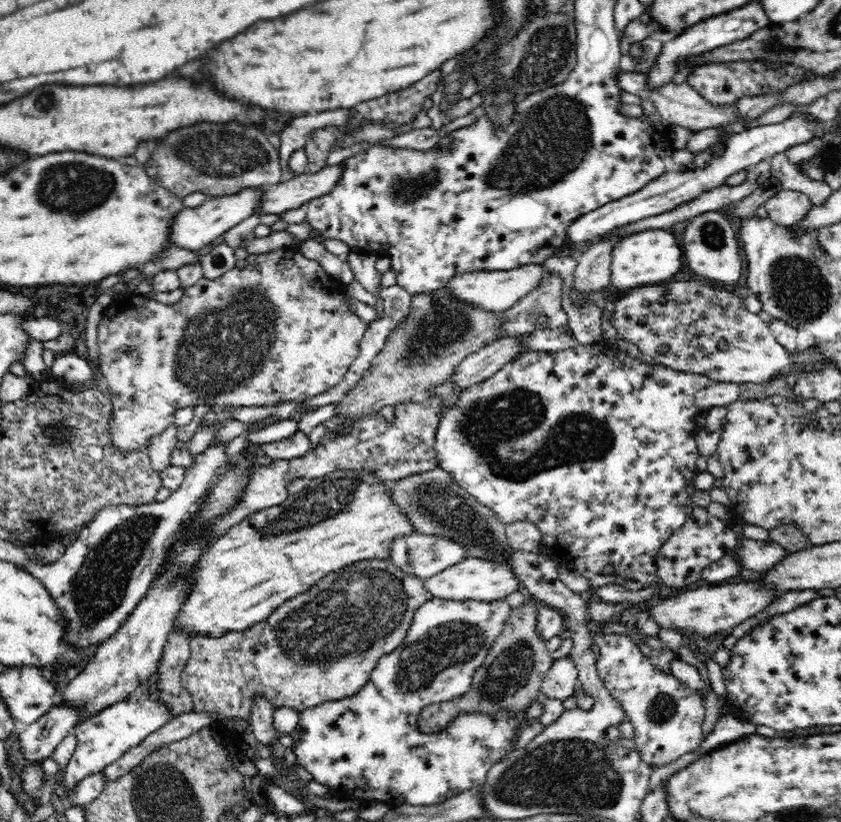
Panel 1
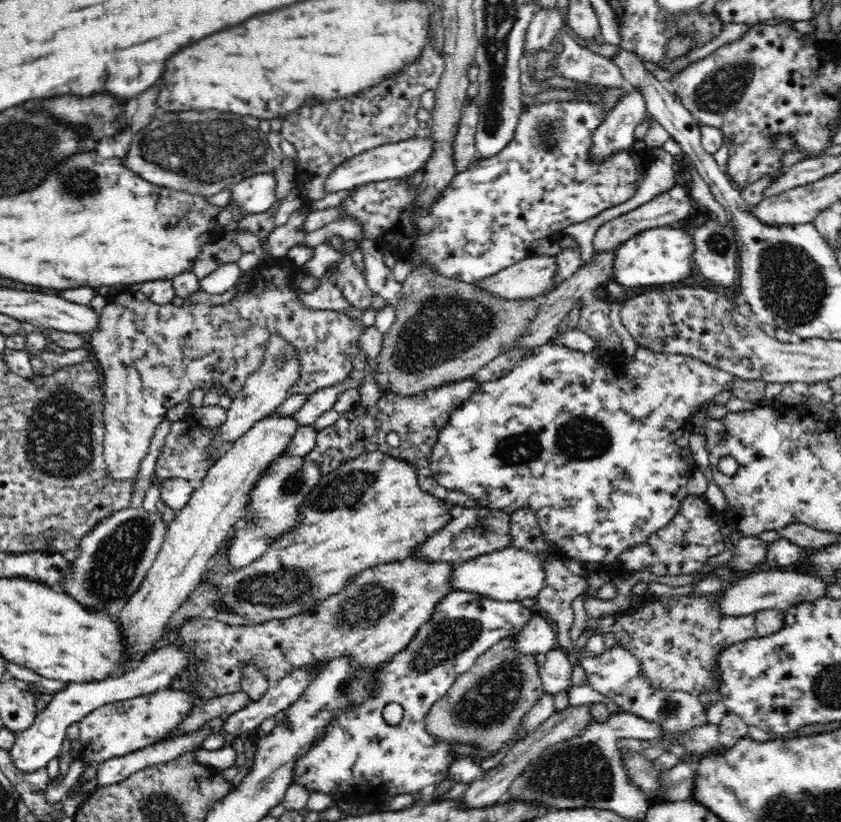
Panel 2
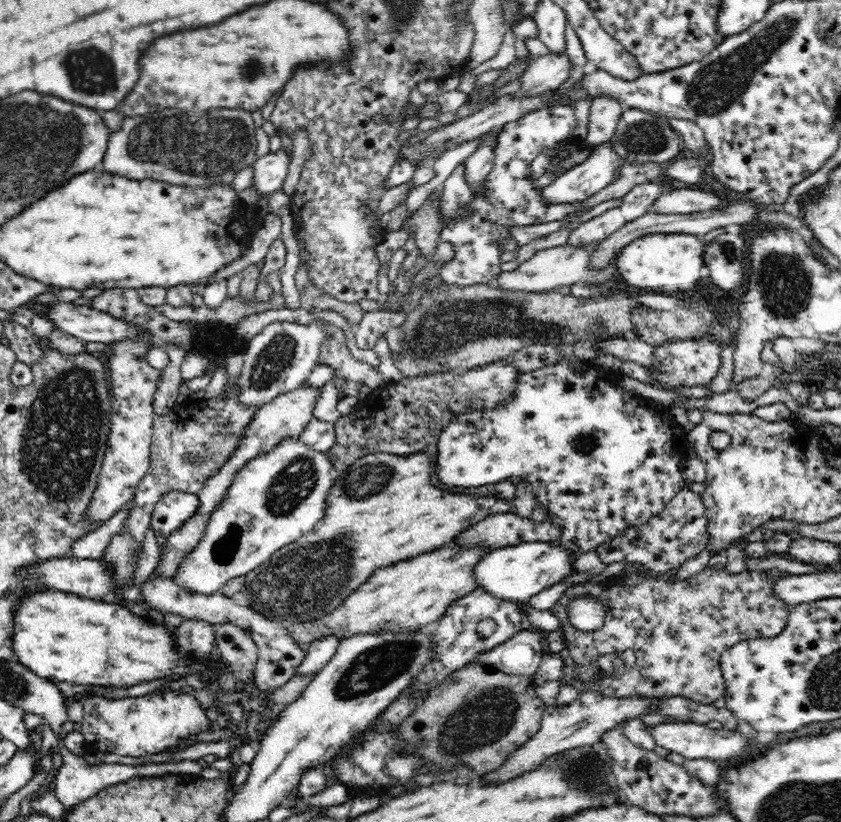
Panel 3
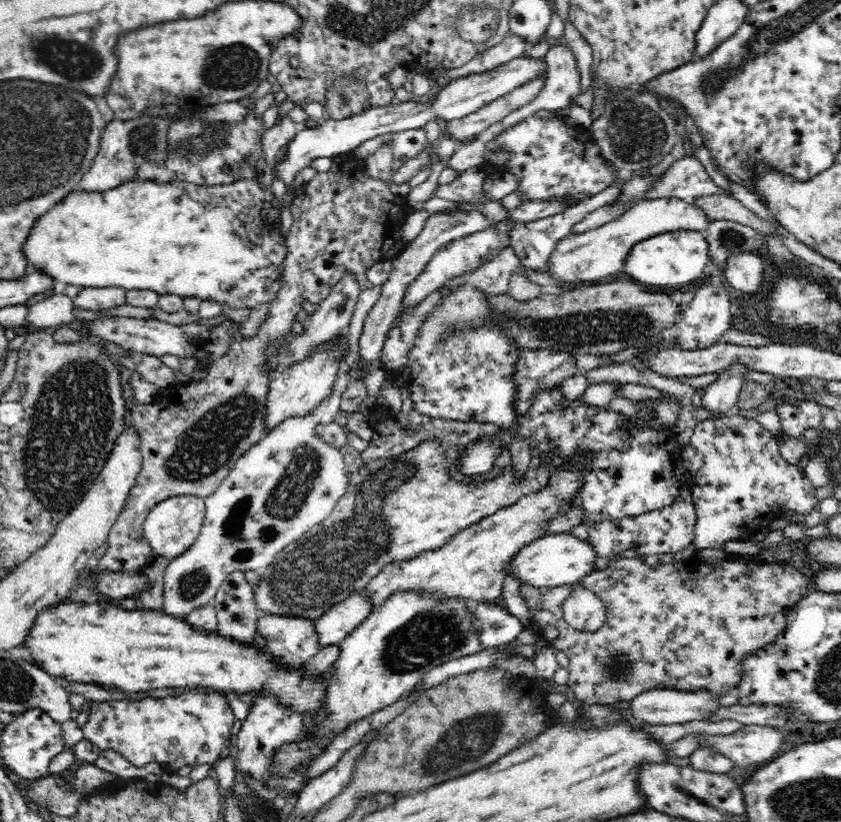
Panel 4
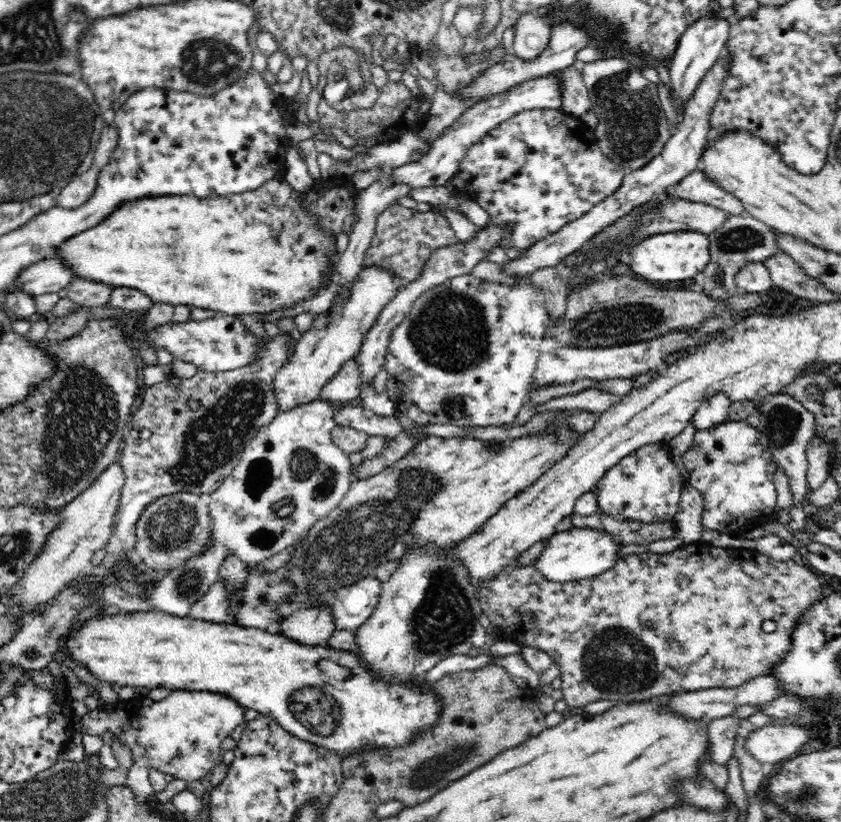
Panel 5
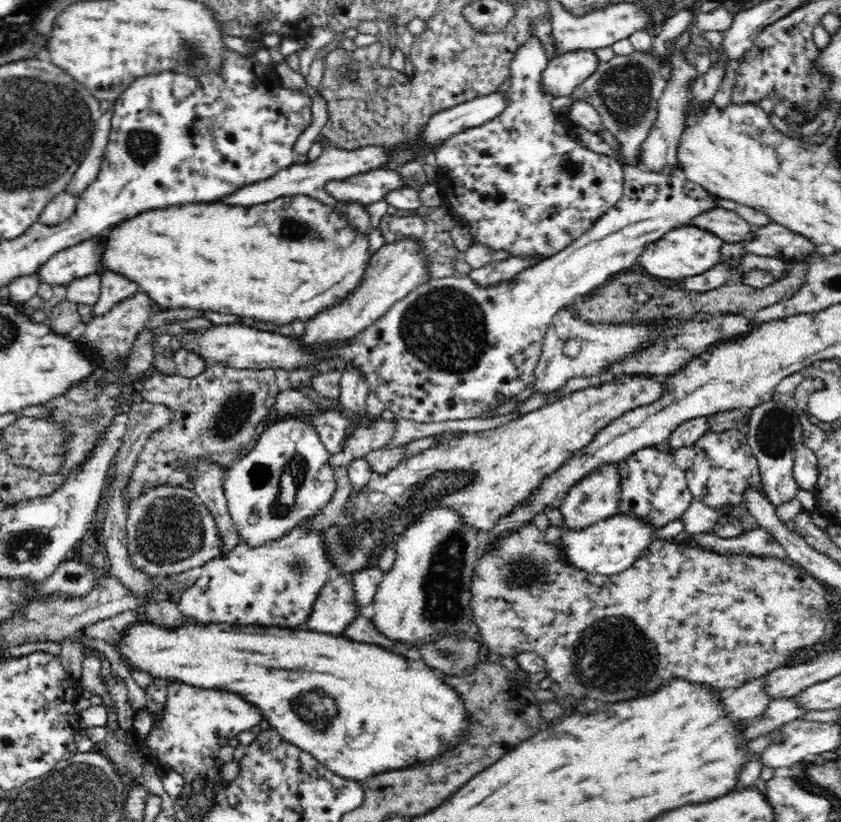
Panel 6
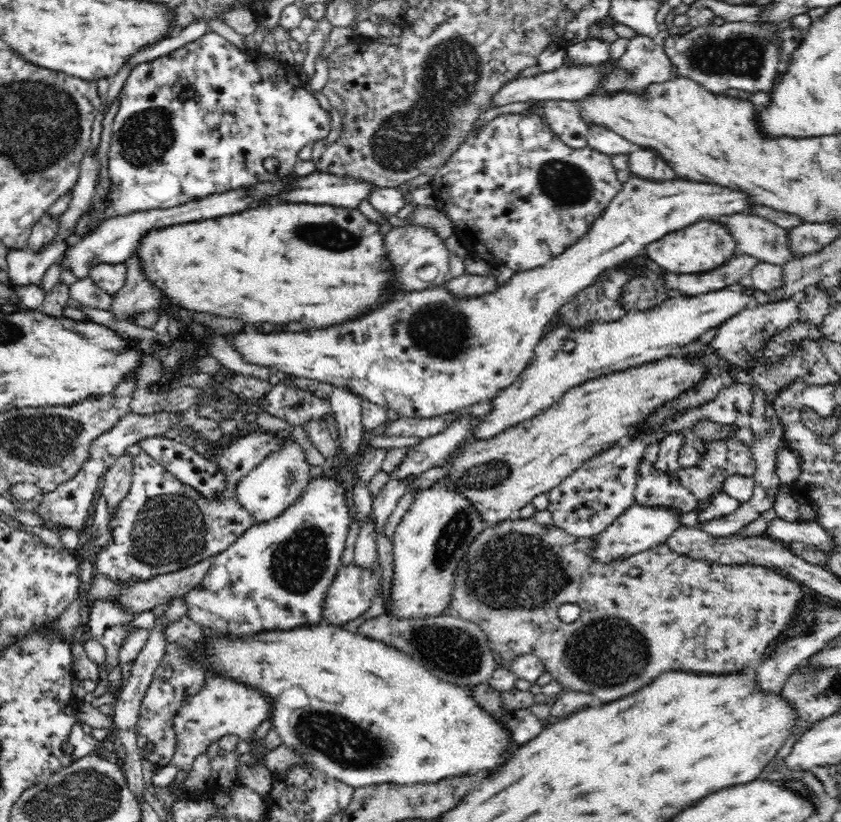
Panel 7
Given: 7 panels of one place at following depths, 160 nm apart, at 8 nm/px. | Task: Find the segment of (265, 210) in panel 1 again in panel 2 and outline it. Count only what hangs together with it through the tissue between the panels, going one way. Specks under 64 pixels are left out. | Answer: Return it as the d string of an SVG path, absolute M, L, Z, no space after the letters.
M419 133L416 137L403 140L394 144L385 144L367 150L358 156L346 159L334 172L328 175L325 182L325 190L338 192L348 190L369 182L378 182L386 179L401 179L422 171L425 162L428 162L432 154L434 141L430 136Z

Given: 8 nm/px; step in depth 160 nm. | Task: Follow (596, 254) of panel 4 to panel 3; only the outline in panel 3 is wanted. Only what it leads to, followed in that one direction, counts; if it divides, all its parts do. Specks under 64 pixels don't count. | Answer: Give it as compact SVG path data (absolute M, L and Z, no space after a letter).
M603 240L588 242L588 244L570 244L564 242L560 246L544 248L535 252L528 260L525 260L516 269L509 272L500 272L498 284L502 289L518 290L526 292L548 292L556 290L557 286L570 286L576 282L584 282L589 287L596 284L604 284L614 276L617 271L616 254L604 268L593 268L590 264L592 253Z

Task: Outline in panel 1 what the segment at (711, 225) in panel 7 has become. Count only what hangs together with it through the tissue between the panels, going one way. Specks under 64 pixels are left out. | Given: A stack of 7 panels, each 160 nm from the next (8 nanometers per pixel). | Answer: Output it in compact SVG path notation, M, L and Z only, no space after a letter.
M652 228L622 238L613 248L611 260L611 283L619 289L638 288L670 281L682 268L686 268L683 248L676 236L666 229Z

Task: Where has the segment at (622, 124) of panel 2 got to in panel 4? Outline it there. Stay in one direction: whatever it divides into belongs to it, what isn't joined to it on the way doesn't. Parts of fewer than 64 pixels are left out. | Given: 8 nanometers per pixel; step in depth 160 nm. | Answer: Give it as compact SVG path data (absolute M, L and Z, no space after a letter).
M528 201L527 203L521 203L516 208L508 212L508 216L500 222L493 222L488 228L484 230L478 230L478 232L472 232L472 234L466 234L466 236L460 236L456 240L451 240L448 245L438 248L434 252L434 256L426 262L424 270L418 274L418 278L414 282L410 282L406 286L405 296L402 300L401 314L395 320L393 328L398 326L400 318L404 314L410 314L412 308L416 308L418 304L422 304L422 301L426 300L430 293L436 292L441 289L445 284L456 277L461 277L465 274L473 273L478 267L484 263L491 261L501 250L511 244L511 230L516 223L534 222L546 217L554 216L555 214L564 211L564 205L560 201Z

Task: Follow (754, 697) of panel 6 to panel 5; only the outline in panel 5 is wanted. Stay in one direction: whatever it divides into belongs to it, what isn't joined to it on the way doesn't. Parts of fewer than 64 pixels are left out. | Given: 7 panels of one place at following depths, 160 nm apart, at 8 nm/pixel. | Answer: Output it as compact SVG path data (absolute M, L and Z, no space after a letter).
M732 714L708 722L708 751L711 762L726 765L726 762L732 758L738 736L738 727L744 719Z

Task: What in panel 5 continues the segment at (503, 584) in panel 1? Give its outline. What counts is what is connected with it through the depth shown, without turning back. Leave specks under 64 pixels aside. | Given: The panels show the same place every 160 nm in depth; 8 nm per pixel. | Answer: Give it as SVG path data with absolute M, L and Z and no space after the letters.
M570 527L562 532L554 533L549 538L546 549L537 557L538 571L542 572L546 579L554 582L568 582L600 576L612 570L618 561L626 558L619 554L621 546L624 544L605 530Z

